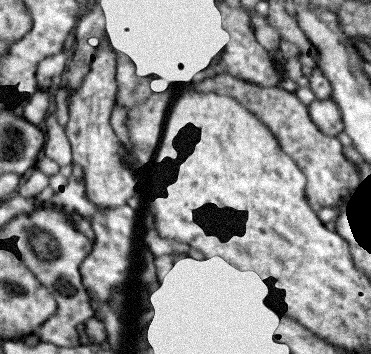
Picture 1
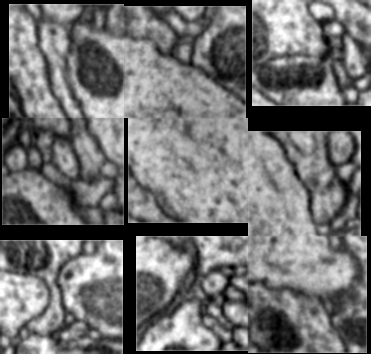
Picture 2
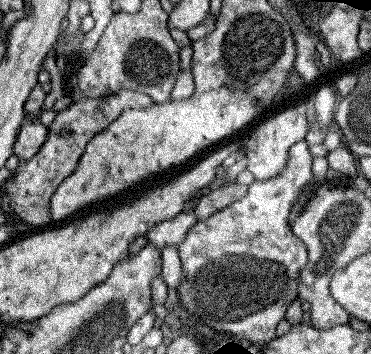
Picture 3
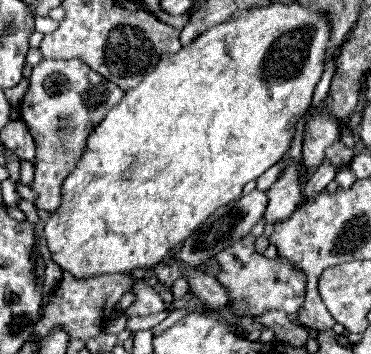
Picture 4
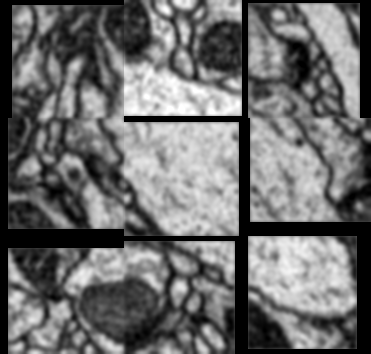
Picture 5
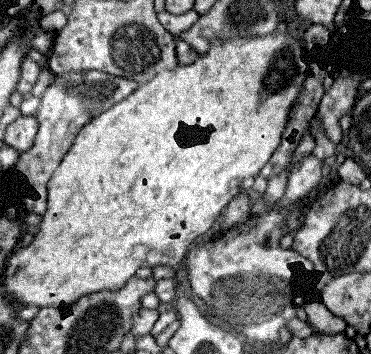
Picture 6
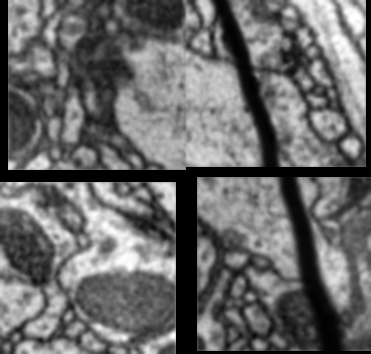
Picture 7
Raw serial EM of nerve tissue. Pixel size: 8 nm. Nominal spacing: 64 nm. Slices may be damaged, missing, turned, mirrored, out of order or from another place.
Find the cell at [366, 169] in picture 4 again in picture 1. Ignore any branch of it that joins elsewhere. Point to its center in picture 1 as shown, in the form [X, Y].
[35, 183]

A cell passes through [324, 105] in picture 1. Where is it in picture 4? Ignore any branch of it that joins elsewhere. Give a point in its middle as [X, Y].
[14, 136]

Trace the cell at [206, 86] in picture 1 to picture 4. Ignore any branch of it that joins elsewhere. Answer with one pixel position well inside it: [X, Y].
[66, 100]

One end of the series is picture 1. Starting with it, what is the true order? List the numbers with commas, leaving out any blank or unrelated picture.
1, 3, 5, 7, 6, 2, 4

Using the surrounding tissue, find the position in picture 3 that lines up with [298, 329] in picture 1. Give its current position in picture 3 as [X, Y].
[57, 318]

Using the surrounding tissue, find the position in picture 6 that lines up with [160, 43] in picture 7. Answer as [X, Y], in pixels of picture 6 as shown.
[239, 56]

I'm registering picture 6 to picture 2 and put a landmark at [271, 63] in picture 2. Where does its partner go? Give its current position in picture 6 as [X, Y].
[103, 76]

